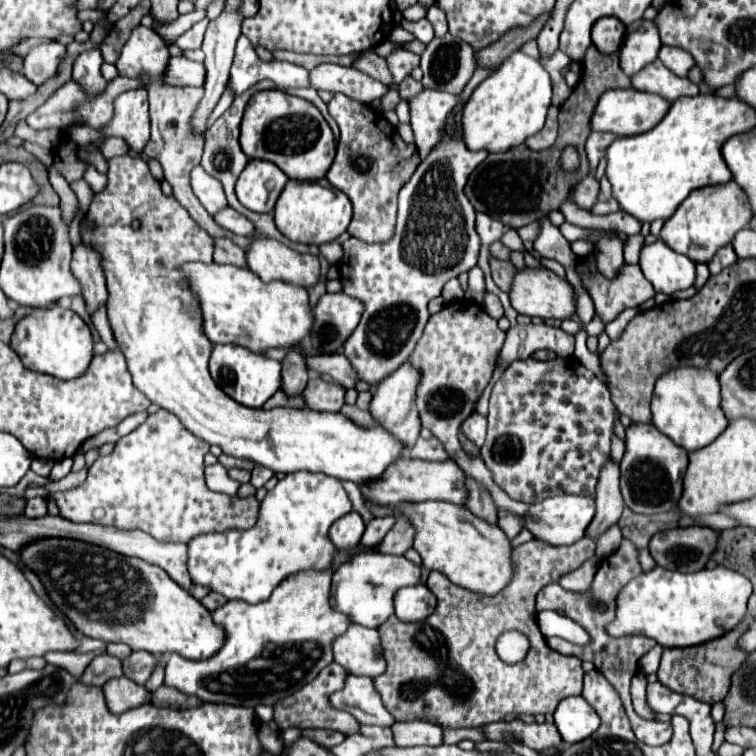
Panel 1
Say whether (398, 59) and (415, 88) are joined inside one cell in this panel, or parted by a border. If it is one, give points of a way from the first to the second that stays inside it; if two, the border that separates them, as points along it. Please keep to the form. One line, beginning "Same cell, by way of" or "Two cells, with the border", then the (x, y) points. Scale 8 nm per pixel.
Two cells, with the border (398, 89), (399, 84), (411, 73)

